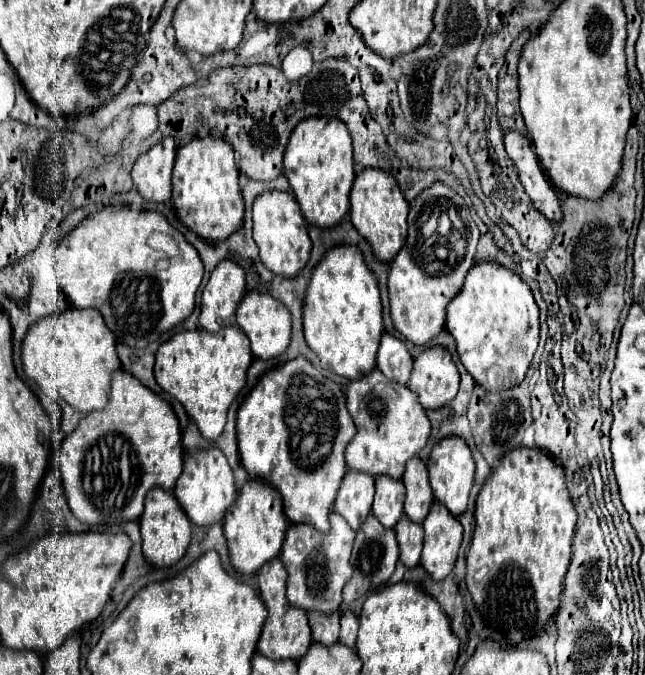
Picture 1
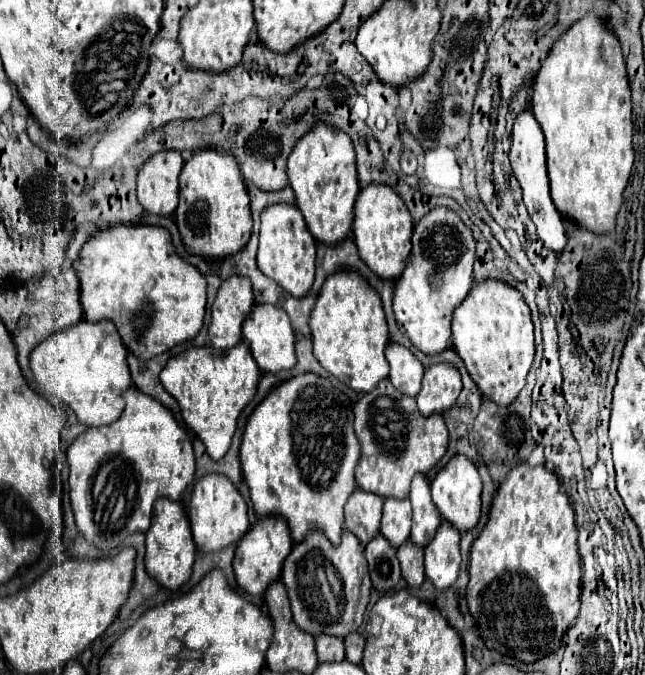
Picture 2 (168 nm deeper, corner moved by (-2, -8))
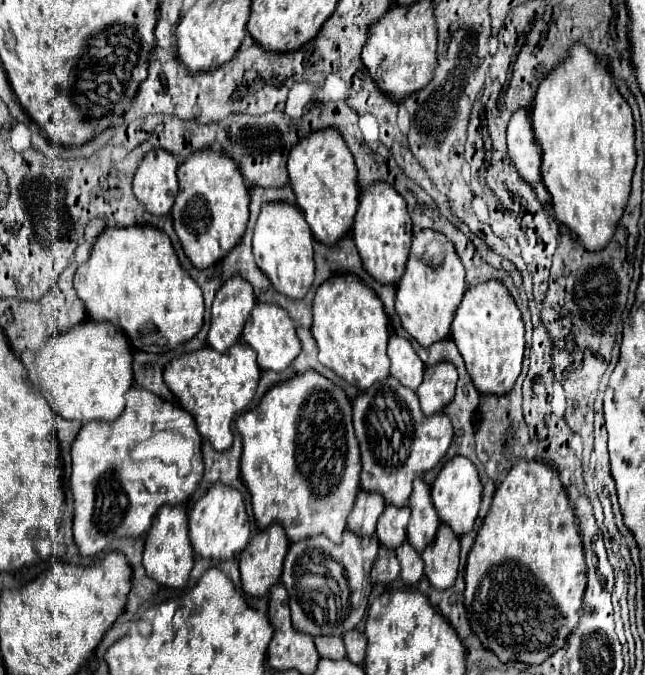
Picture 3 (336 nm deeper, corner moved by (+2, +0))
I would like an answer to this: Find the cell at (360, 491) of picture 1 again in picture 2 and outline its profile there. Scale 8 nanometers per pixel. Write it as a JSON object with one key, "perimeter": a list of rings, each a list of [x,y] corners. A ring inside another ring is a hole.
{"perimeter":[[[356,489],[344,507],[346,529],[352,531],[362,545],[366,545],[380,529],[384,499],[380,495]]]}

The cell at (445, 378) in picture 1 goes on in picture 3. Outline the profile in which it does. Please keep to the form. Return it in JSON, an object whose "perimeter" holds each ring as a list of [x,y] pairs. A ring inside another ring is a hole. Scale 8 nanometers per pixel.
{"perimeter":[[[438,363],[432,367],[426,367],[424,381],[418,387],[418,397],[422,411],[426,415],[434,415],[442,411],[452,399],[454,399],[454,389],[456,389],[458,373],[452,363]]]}

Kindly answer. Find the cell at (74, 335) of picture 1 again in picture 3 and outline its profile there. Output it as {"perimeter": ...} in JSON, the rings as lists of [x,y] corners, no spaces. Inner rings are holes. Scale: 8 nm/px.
{"perimeter":[[[84,321],[74,331],[54,335],[36,359],[42,395],[54,413],[64,419],[88,423],[92,419],[114,421],[124,411],[124,395],[134,385],[132,347],[122,329],[112,323]]]}

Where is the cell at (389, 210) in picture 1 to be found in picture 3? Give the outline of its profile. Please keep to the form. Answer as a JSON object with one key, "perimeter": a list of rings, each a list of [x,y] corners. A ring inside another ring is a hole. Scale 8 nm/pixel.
{"perimeter":[[[372,183],[362,189],[360,205],[356,211],[352,237],[358,247],[364,269],[380,283],[398,283],[404,275],[406,259],[412,243],[412,221],[406,209],[406,201],[388,183]]]}

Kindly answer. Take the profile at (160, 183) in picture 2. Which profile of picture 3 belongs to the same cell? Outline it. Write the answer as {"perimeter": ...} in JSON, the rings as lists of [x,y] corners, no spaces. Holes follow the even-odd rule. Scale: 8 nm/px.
{"perimeter":[[[154,149],[142,159],[134,175],[134,195],[148,213],[158,217],[170,213],[178,193],[176,169],[178,161],[164,149]]]}

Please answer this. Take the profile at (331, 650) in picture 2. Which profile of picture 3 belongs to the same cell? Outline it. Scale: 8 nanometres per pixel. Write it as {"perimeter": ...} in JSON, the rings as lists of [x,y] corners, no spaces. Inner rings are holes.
{"perimeter":[[[316,637],[314,641],[316,641],[316,649],[318,649],[320,657],[328,657],[328,659],[344,659],[346,657],[342,637]]]}

